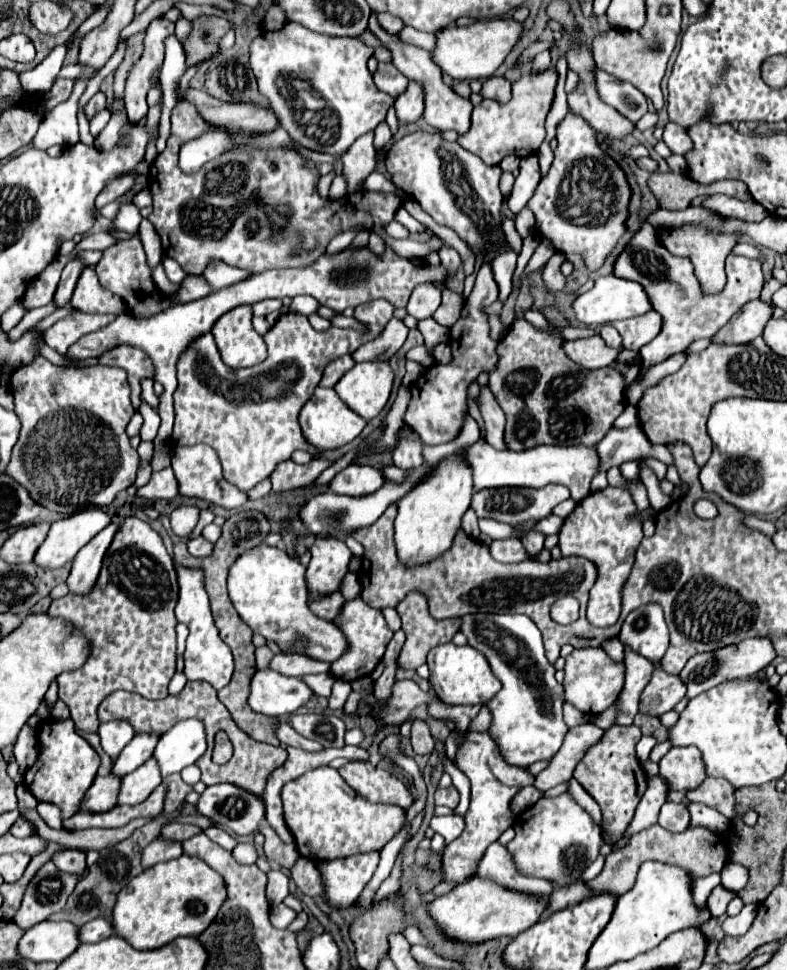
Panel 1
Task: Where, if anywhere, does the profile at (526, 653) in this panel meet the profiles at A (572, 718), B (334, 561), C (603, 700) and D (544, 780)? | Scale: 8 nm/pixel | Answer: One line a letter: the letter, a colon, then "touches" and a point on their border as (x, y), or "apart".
A: touches (562, 716)
B: apart
C: touches (563, 692)
D: touches (560, 746)

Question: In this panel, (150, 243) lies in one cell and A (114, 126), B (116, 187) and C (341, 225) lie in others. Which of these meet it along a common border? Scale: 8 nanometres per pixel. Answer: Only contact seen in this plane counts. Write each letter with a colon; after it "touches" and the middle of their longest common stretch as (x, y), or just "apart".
A: apart
B: apart
C: touches (157, 233)

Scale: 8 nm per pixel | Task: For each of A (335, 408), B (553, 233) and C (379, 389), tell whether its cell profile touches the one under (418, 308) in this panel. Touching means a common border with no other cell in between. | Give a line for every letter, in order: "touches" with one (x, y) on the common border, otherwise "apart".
A: apart
B: apart
C: apart

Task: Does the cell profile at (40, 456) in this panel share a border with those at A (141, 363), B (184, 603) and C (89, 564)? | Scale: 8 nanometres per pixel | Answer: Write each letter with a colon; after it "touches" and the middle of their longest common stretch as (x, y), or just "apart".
A: touches (126, 378)
B: apart
C: apart

